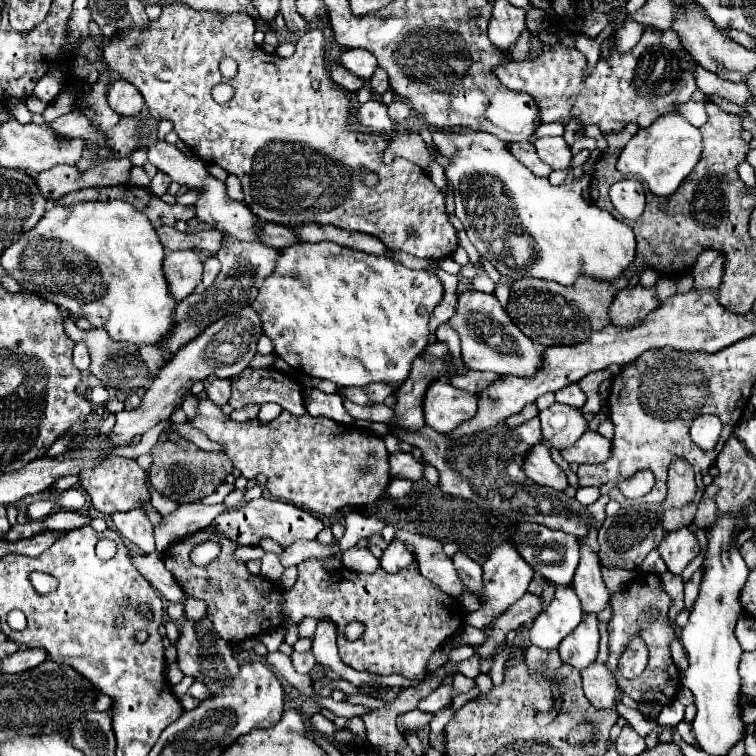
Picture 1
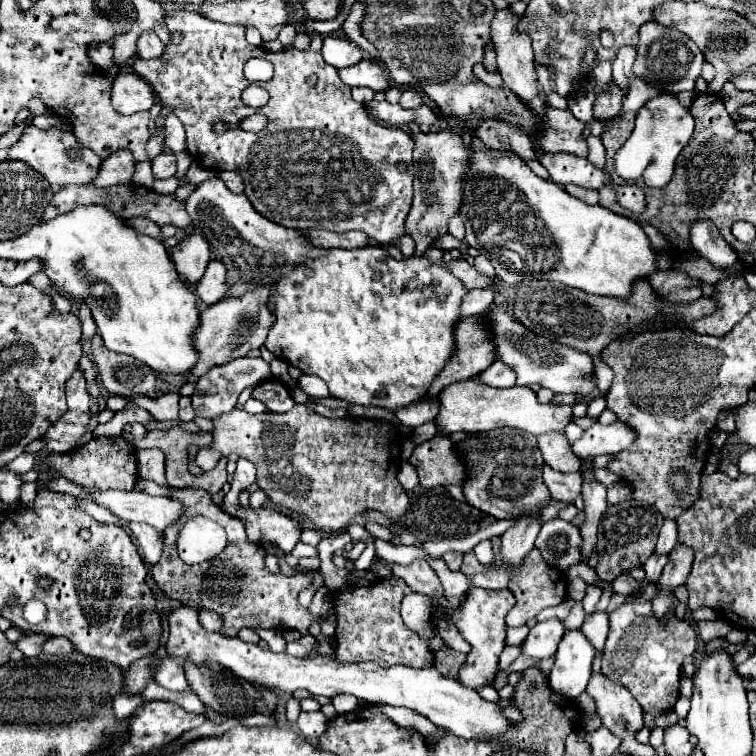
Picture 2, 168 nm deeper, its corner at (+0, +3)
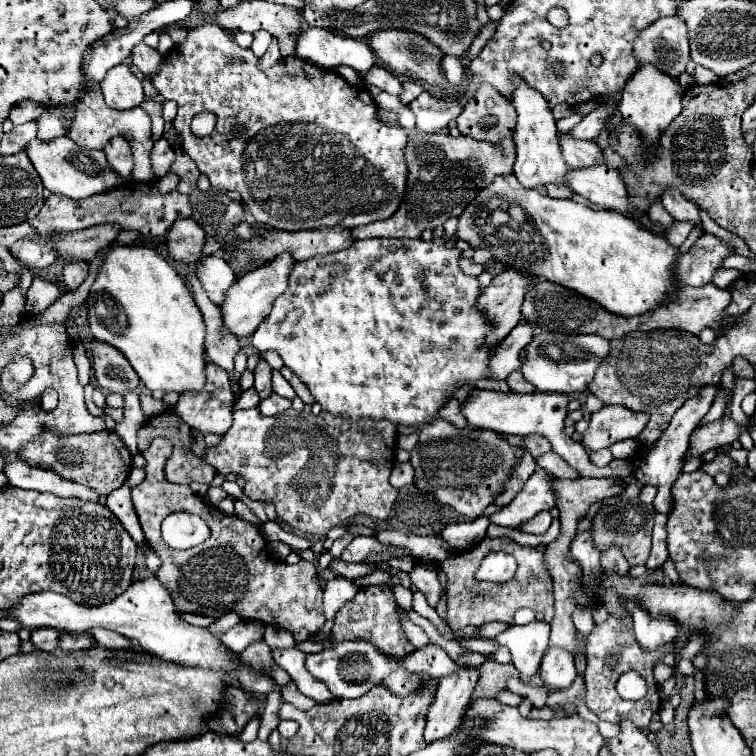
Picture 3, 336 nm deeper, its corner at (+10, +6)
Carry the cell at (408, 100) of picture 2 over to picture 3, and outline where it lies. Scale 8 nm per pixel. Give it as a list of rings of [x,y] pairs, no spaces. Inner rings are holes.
[[[406,80],[406,82],[402,84],[402,94],[400,94],[398,98],[400,98],[402,104],[410,104],[414,98],[418,98],[418,94],[420,94],[422,90],[424,90],[424,88],[422,88],[422,82],[418,82],[418,80]]]

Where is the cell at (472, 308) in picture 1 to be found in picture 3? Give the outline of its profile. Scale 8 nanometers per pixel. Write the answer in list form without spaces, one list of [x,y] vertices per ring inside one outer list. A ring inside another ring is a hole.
[[[548,332],[532,336],[530,344],[524,350],[524,360],[520,372],[524,380],[534,384],[538,392],[558,392],[558,394],[580,394],[588,390],[594,370],[600,366],[600,360],[608,354],[608,340],[592,334],[558,334]]]

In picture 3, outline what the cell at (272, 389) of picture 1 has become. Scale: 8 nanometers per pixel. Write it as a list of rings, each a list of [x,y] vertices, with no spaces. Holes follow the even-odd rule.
[[[272,392],[268,398],[260,400],[258,410],[260,410],[260,414],[264,414],[264,416],[276,416],[276,414],[288,410],[290,406],[292,406],[292,400],[286,400],[286,398],[276,396],[276,394]]]

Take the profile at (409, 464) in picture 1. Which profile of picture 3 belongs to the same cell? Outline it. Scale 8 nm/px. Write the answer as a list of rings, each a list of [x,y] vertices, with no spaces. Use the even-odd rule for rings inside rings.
[[[434,418],[422,426],[420,440],[410,452],[410,464],[416,472],[414,484],[420,490],[434,494],[438,502],[456,508],[468,518],[478,518],[482,510],[492,504],[494,496],[502,492],[508,472],[520,456],[522,448],[510,446],[492,430],[458,430],[450,422]]]

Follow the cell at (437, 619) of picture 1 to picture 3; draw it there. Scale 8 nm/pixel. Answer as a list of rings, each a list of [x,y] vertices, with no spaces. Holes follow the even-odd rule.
[[[386,584],[382,586],[368,586],[358,590],[358,594],[346,602],[340,612],[334,616],[334,626],[332,626],[332,634],[330,634],[330,646],[338,646],[340,642],[370,642],[372,646],[376,646],[382,654],[386,654],[388,658],[400,660],[408,654],[414,652],[414,646],[404,638],[404,632],[400,628],[398,622],[398,614],[396,614],[396,600],[392,594],[386,594]]]

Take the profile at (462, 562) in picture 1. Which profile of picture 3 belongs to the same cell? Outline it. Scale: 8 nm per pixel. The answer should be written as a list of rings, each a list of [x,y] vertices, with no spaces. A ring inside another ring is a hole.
[[[462,666],[450,676],[438,680],[434,704],[426,712],[426,742],[446,738],[458,728],[478,678],[480,672],[476,666]]]

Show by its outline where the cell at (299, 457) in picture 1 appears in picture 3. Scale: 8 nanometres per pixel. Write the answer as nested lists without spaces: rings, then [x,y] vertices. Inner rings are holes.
[[[250,408],[234,412],[232,428],[224,432],[218,446],[206,448],[202,458],[222,474],[236,472],[244,476],[244,494],[252,500],[272,502],[276,506],[278,518],[290,528],[312,536],[326,536],[330,528],[342,526],[356,514],[366,514],[380,520],[388,518],[398,496],[398,490],[388,482],[396,438],[396,426],[388,420],[362,418],[360,422],[352,422],[326,410],[314,416],[312,412],[296,412],[294,408],[268,418],[258,414],[258,408]]]

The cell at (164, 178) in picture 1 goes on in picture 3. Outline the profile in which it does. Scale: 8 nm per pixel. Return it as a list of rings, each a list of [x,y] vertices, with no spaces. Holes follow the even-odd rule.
[[[162,138],[162,140],[158,140],[158,142],[154,144],[150,158],[152,158],[152,170],[154,170],[154,174],[156,174],[156,176],[164,176],[164,174],[168,174],[168,168],[170,168],[170,164],[172,164],[172,160],[174,160],[174,150],[172,150],[172,146]]]

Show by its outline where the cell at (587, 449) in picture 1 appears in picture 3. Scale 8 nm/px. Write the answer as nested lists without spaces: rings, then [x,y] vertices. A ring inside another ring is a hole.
[[[604,406],[590,416],[590,426],[582,436],[582,446],[586,450],[602,450],[614,442],[636,438],[644,430],[648,418],[640,412],[632,412],[620,406]]]

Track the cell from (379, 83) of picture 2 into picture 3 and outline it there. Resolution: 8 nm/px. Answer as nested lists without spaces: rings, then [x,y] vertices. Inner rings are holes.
[[[372,66],[368,72],[362,72],[362,74],[358,74],[368,86],[370,84],[374,84],[374,86],[378,86],[380,90],[384,90],[384,92],[390,92],[390,94],[400,94],[402,92],[402,84],[400,84],[400,80],[392,74],[392,72],[388,72],[386,68],[382,68],[382,66]]]

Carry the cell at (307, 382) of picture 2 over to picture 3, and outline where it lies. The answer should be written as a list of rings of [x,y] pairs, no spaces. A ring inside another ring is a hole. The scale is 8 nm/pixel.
[[[278,370],[272,372],[272,390],[274,390],[276,394],[284,396],[284,398],[290,398],[290,400],[296,396],[296,394],[294,394],[294,388],[290,386],[290,382],[288,382]]]

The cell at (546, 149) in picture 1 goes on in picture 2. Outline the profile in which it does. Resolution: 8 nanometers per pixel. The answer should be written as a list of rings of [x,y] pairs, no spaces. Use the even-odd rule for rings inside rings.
[[[542,153],[540,163],[546,167],[546,171],[550,173],[550,179],[558,185],[578,185],[584,189],[594,189],[600,191],[604,185],[610,185],[612,179],[604,169],[596,169],[588,159],[576,157],[576,155],[568,155],[568,153]]]

